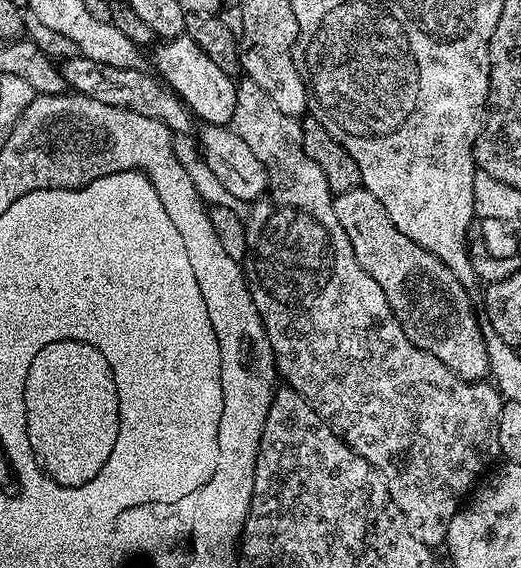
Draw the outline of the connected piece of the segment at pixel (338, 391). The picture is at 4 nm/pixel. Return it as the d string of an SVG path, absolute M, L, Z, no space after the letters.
M248 77L242 78L237 83L237 101L231 127L239 137L243 137L243 141L247 141L251 153L255 153L255 157L259 157L259 161L263 161L265 172L269 178L267 194L252 204L247 215L249 224L245 227L245 247L249 250L249 260L244 260L243 270L245 282L249 284L249 292L255 301L255 309L259 313L267 337L271 341L271 349L277 362L278 376L288 386L294 387L329 422L329 426L344 439L352 451L359 453L359 457L367 460L387 480L391 497L411 529L411 537L423 541L423 545L427 545L430 549L437 549L437 546L440 548L447 537L451 517L455 517L463 500L474 490L478 480L486 474L485 466L492 461L493 455L495 459L498 454L499 413L503 402L501 392L497 390L496 386L485 381L460 379L455 372L447 369L447 365L443 365L443 361L431 357L431 353L417 350L417 347L407 337L407 333L403 333L401 322L393 316L383 289L379 289L379 281L375 281L375 277L371 277L371 273L367 273L367 269L363 269L363 265L359 265L359 261L355 257L355 249L351 249L351 241L347 237L343 225L339 225L339 217L335 215L335 205L333 204L335 193L327 185L327 177L323 177L323 169L319 169L319 165L315 165L315 161L311 161L311 157L307 157L307 153L303 149L303 133L300 122L294 116L279 110L271 101L271 97L267 97L267 93L263 93L263 89L259 89L259 85L255 85L255 81L251 81Z

